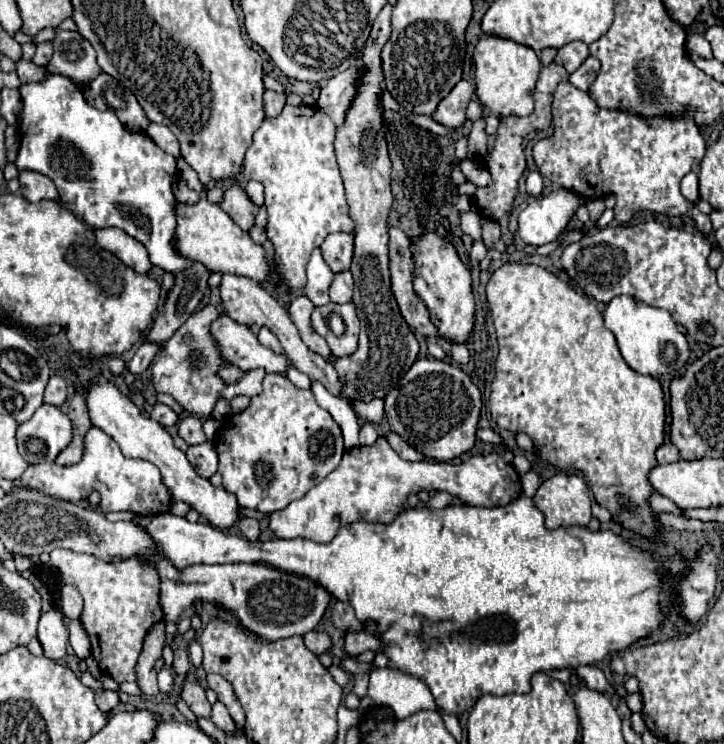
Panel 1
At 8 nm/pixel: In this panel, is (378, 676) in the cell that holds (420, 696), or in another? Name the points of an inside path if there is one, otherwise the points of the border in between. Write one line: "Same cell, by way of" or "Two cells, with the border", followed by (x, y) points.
Same cell, by way of (396, 698), (381, 686)

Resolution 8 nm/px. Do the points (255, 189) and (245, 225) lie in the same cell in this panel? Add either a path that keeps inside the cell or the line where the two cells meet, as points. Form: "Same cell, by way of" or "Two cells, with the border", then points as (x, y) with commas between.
Two cells, with the border (243, 186), (244, 191), (249, 196), (249, 200), (258, 207)

